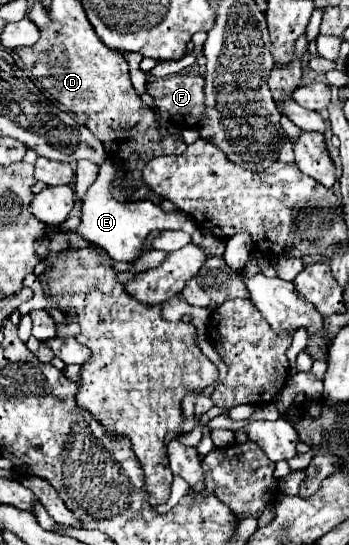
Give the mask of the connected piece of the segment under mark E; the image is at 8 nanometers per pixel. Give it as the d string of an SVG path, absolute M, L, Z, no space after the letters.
M106 159L100 165L98 179L88 187L84 199L82 199L82 221L76 229L78 234L90 243L106 249L106 253L114 261L134 261L144 247L144 239L150 231L162 229L162 231L196 231L198 225L192 221L190 215L184 211L172 211L164 213L158 205L152 201L138 201L138 203L124 203L112 197L112 183L118 179L118 171L110 159Z

